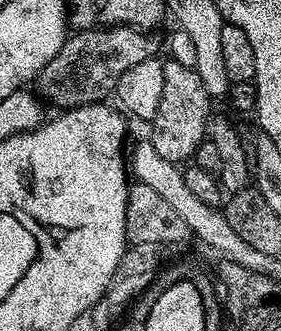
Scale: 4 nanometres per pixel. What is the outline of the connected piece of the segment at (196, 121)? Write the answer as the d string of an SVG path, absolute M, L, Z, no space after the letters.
M166 59L163 63L163 94L159 97L159 110L151 121L151 139L155 151L167 162L180 165L181 160L192 161L197 155L197 147L207 139L207 129L211 123L209 112L211 97L207 86L199 78L194 68Z

